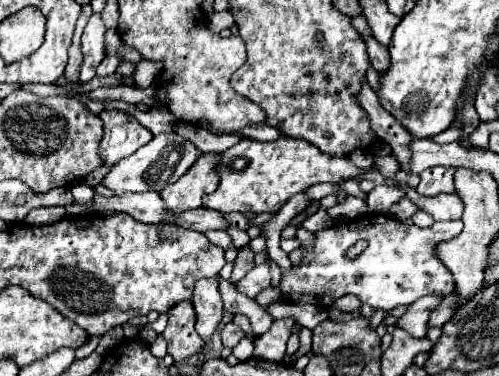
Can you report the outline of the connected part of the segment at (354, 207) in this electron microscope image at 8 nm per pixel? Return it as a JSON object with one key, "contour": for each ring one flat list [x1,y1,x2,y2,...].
{"contour":[[349,196,343,204,335,204,333,208,329,208,327,214,329,214,331,218,345,216,345,218,349,218,349,220,355,220,355,218,367,214,367,204,365,204,365,200,361,200,361,198]]}

